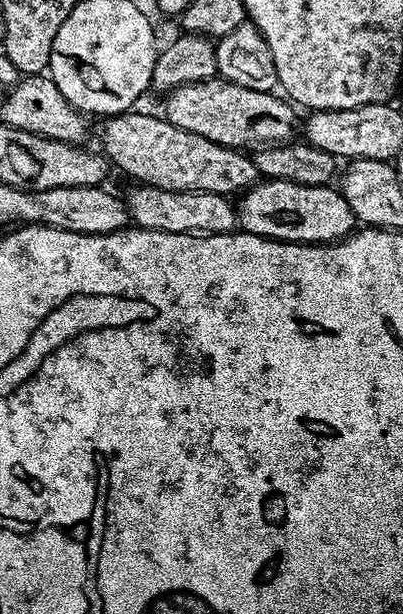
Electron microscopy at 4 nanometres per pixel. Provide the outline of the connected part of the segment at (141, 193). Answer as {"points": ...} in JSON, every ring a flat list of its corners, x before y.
{"points":[[135,184,124,200,130,220,137,228,173,233,233,233,236,229,236,205,230,197,196,191,164,191,160,187]]}

